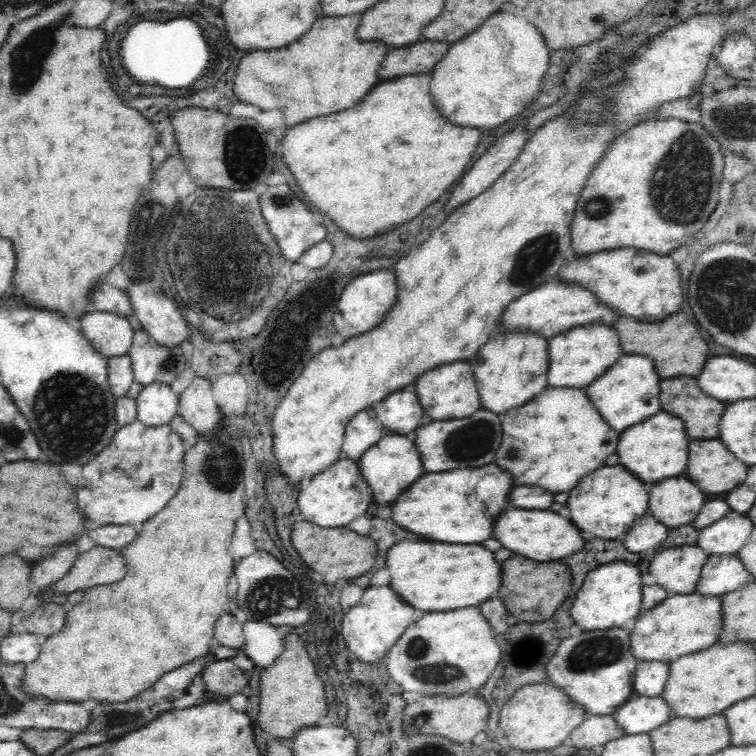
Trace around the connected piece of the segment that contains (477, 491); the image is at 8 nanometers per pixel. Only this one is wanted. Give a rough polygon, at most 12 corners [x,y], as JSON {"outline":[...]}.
{"outline":[[422,474],[386,510],[410,534],[492,538],[512,476]]}

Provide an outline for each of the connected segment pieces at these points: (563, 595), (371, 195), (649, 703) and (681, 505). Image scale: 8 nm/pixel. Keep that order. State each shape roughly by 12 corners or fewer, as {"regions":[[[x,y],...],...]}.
{"regions":[[[512,556],[502,564],[510,616],[536,624],[568,598],[561,561]],[[430,76],[290,128],[285,165],[352,238],[410,222],[480,138]],[[634,695],[614,713],[624,734],[656,730],[672,716],[661,696]],[[690,478],[652,485],[648,512],[670,529],[690,525],[707,496]]]}

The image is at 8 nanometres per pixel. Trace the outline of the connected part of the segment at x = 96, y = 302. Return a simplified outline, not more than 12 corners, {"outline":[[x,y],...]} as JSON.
{"outline":[[108,283],[90,290],[90,308],[132,316],[126,290]]}

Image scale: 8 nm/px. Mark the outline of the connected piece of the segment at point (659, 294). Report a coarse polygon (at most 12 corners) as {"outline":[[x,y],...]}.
{"outline":[[618,248],[578,258],[560,278],[646,322],[678,312],[670,255]]}

